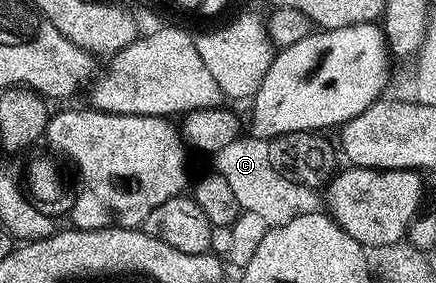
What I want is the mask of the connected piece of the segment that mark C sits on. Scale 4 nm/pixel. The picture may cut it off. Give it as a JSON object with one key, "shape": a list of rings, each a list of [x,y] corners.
{"shape":[[[251,135],[251,138],[239,137],[213,155],[214,170],[230,184],[235,201],[243,211],[258,214],[268,227],[291,223],[300,215],[320,212],[321,195],[316,189],[303,187],[280,175],[270,161],[269,141],[266,138]]]}

